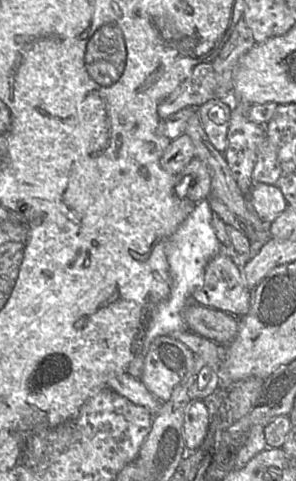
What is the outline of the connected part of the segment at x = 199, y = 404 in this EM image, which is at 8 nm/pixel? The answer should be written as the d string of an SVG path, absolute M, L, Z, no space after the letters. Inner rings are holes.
M202 399L192 401L184 412L183 432L188 451L195 451L203 444L209 429L211 414Z

